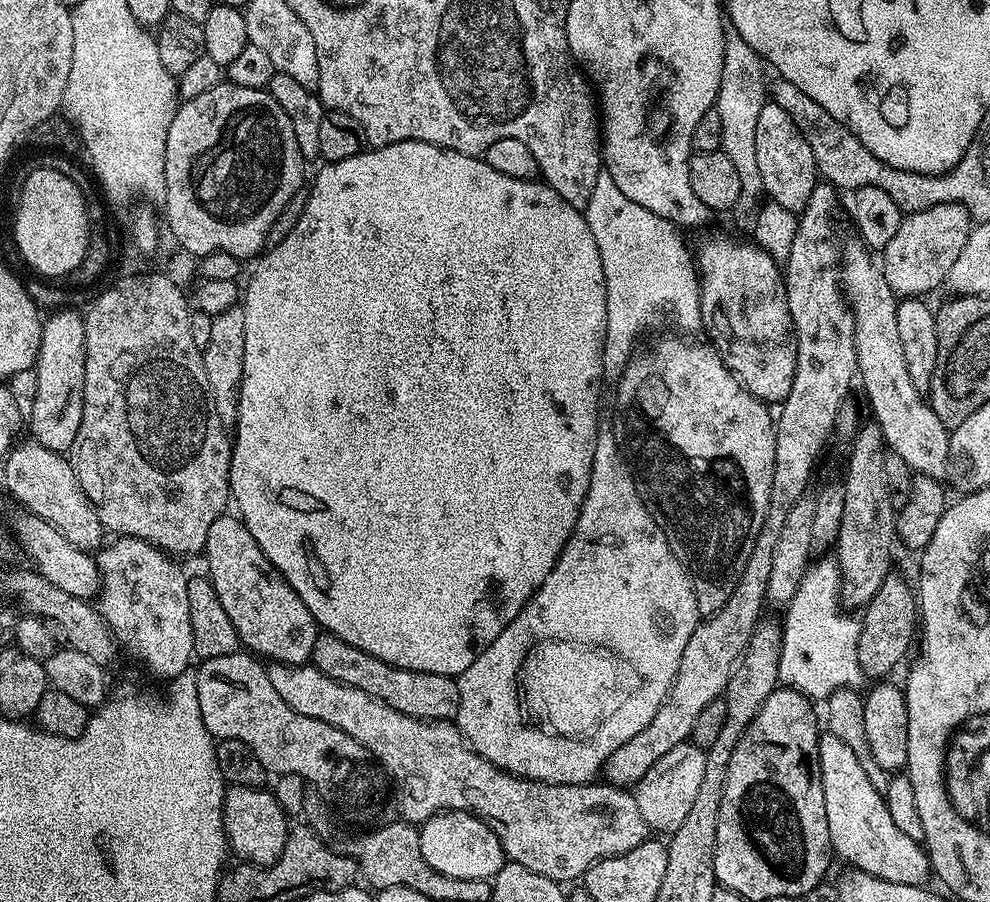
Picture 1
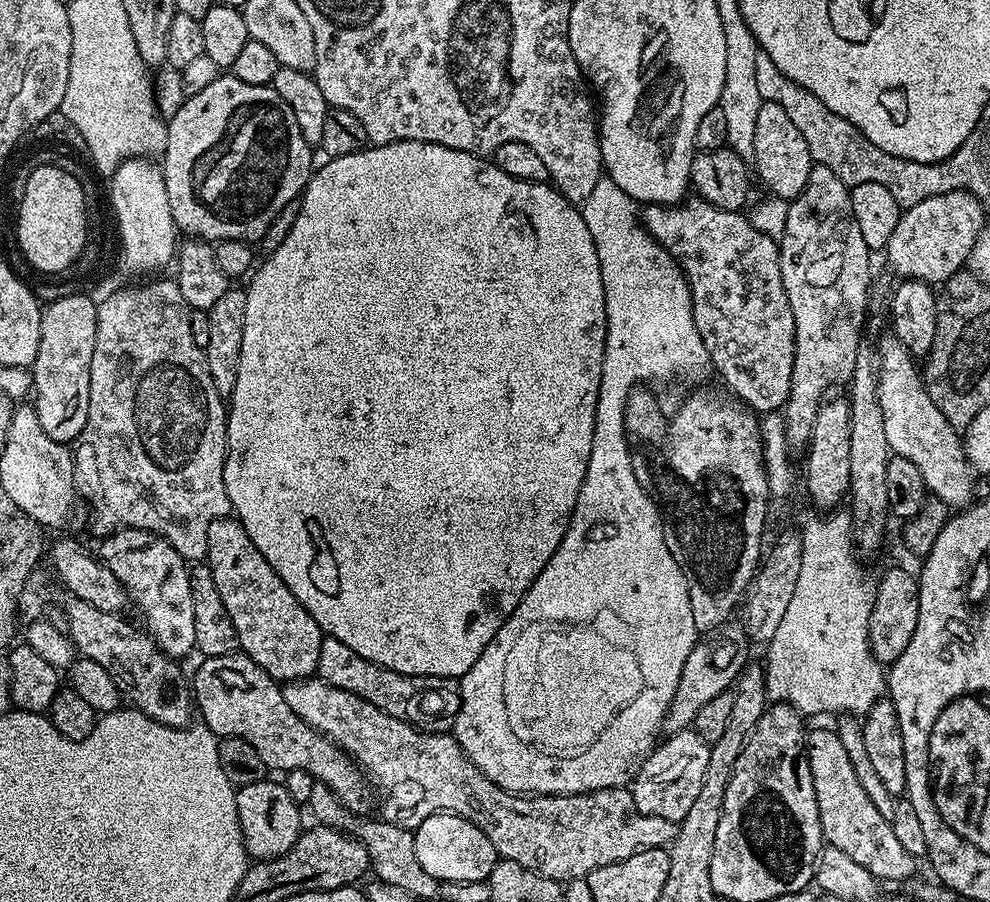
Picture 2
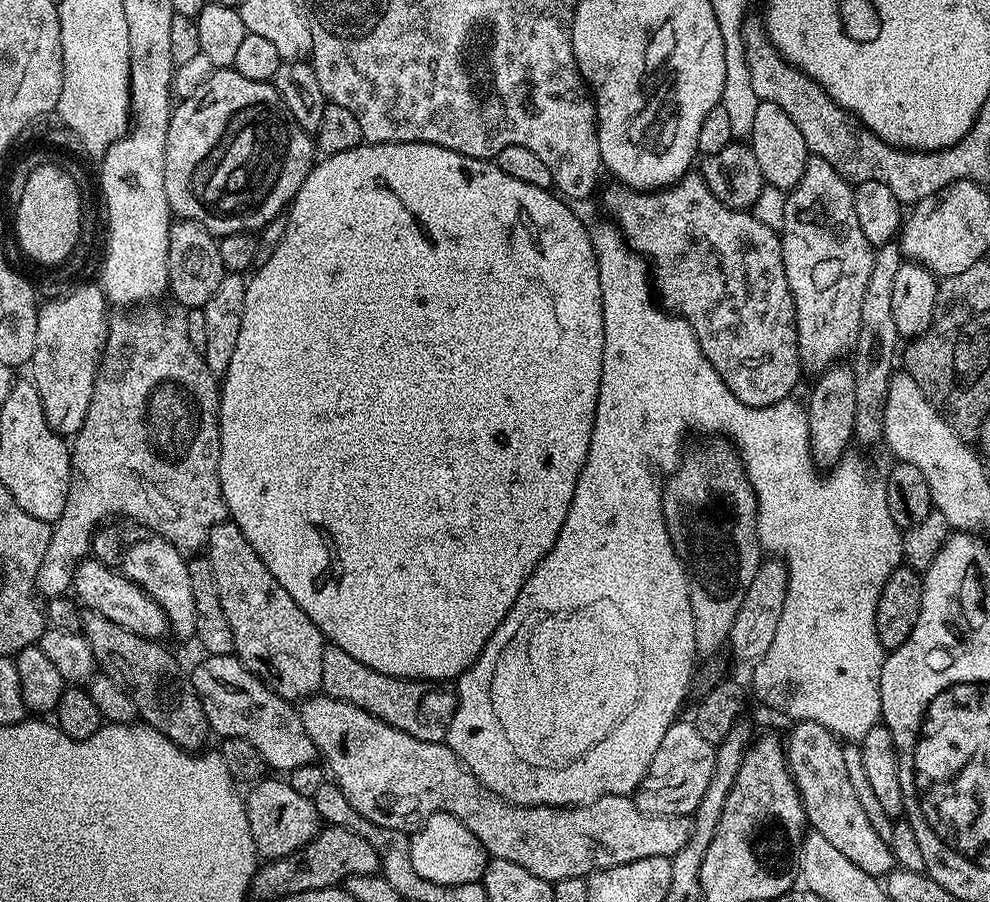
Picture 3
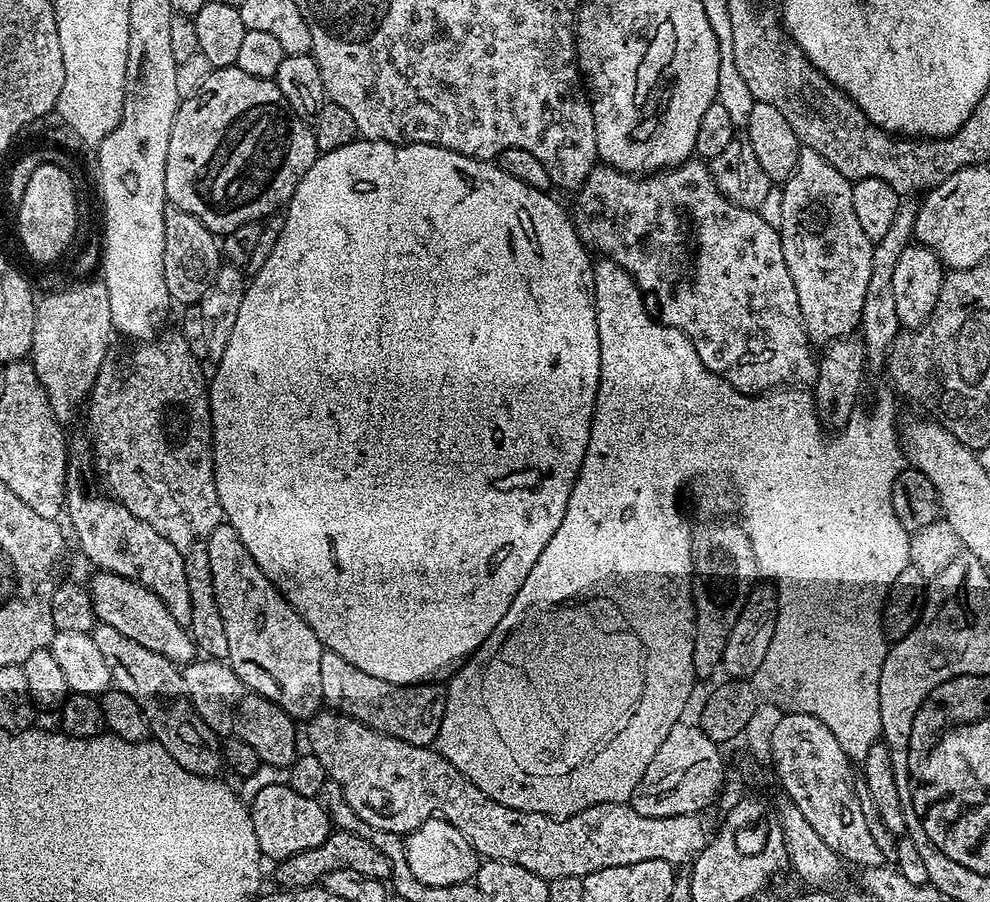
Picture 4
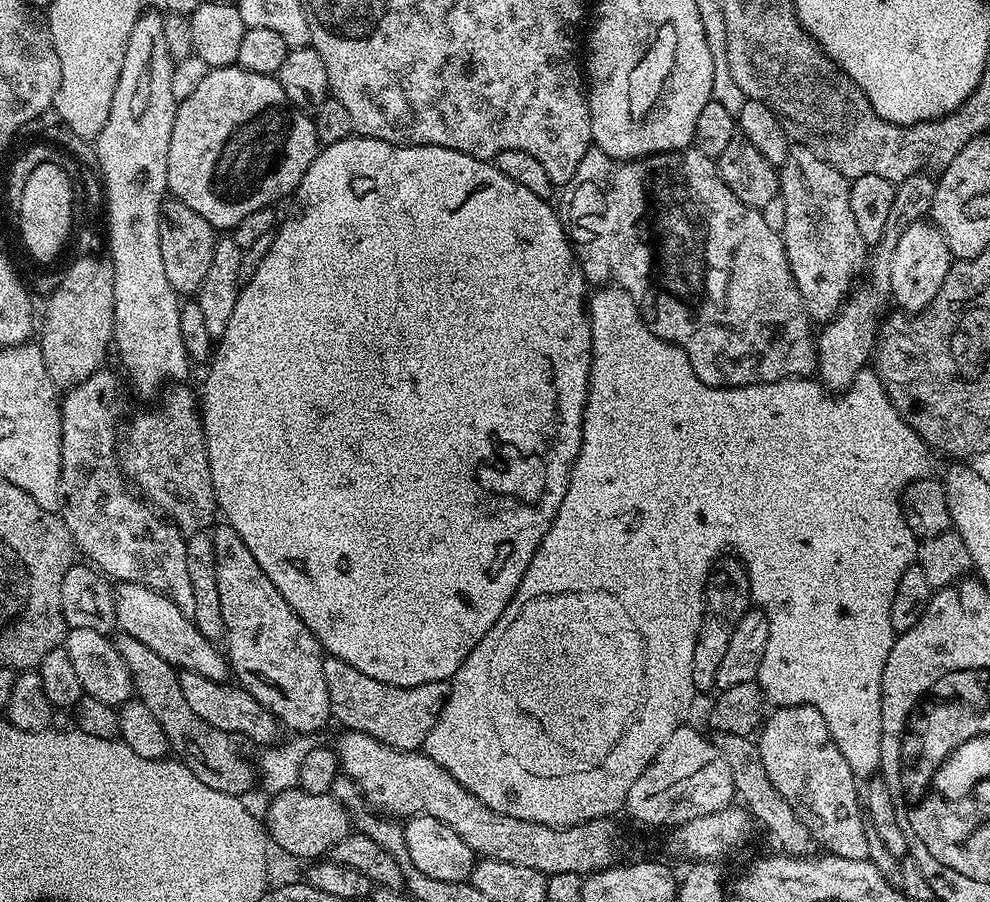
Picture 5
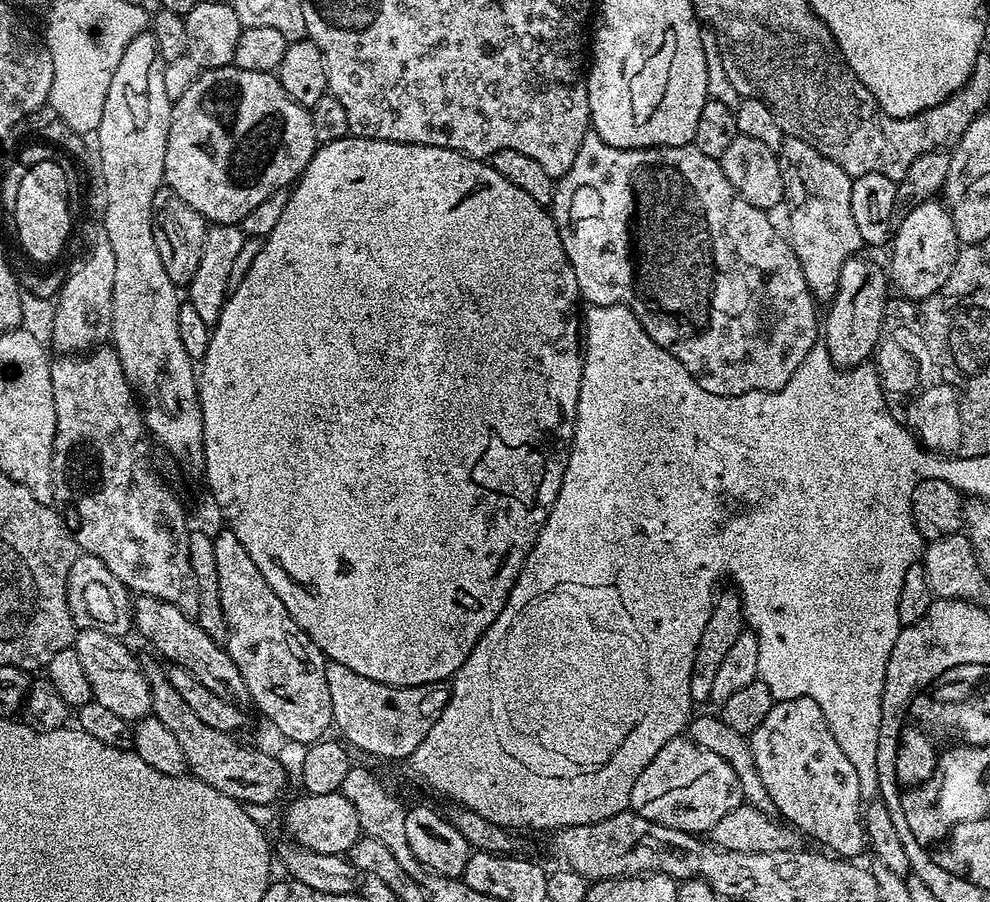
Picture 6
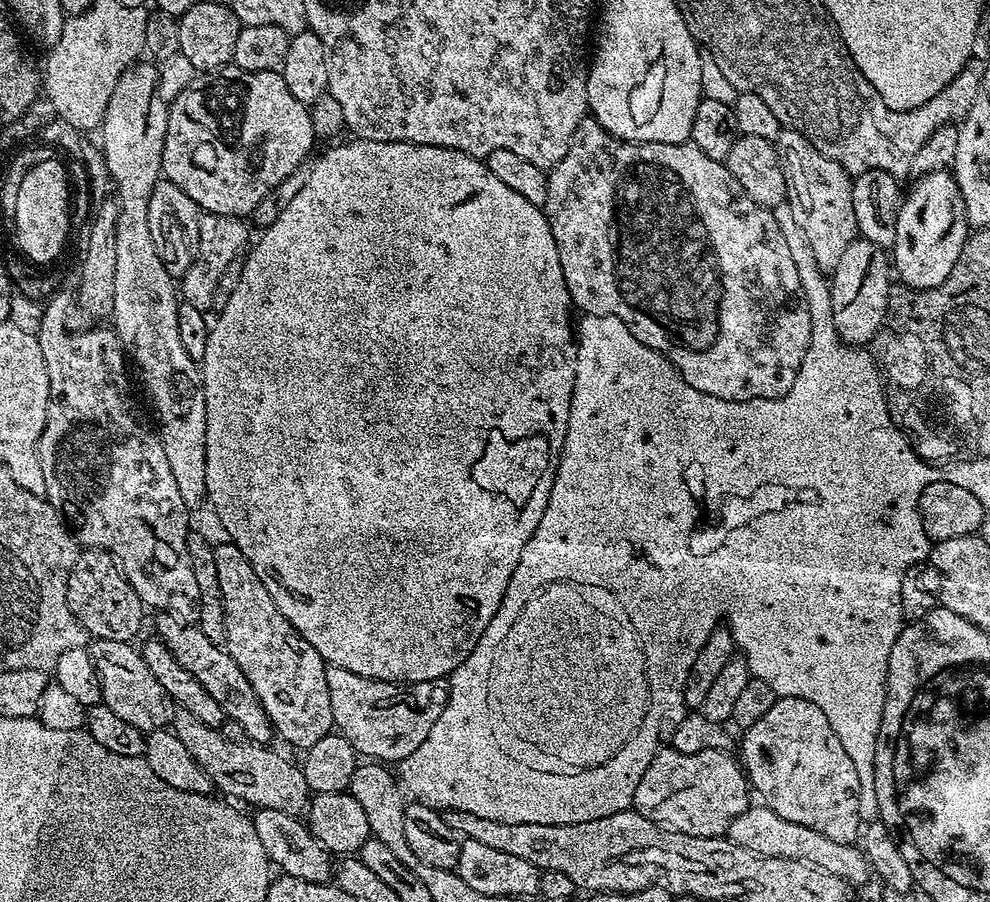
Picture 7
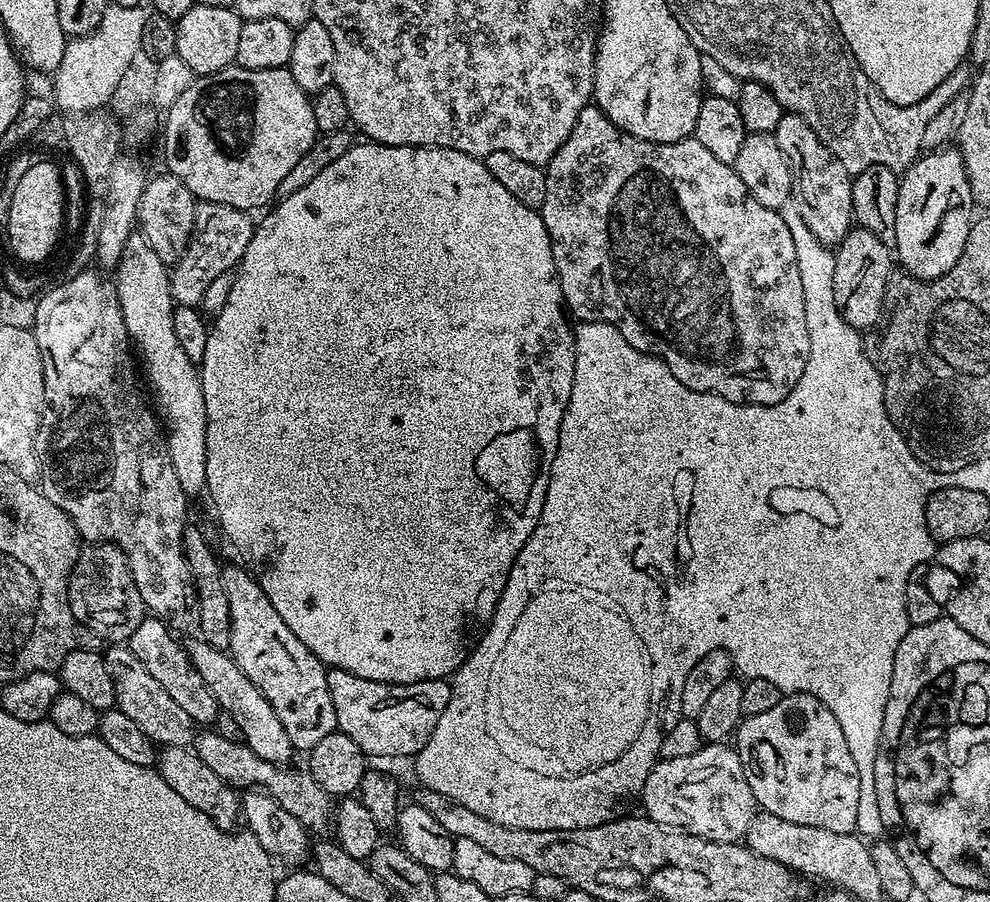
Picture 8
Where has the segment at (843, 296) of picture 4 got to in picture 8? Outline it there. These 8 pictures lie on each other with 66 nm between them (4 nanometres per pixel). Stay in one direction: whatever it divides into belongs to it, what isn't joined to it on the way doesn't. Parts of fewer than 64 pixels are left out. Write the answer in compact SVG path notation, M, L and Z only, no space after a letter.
M785 112L778 122L775 138L782 154L786 154L792 162L792 187L794 199L800 208L802 222L810 226L810 234L818 238L818 242L829 246L839 246L846 234L854 227L852 215L852 181L854 177L848 173L846 166L830 154L818 134L810 128L810 122L793 112Z

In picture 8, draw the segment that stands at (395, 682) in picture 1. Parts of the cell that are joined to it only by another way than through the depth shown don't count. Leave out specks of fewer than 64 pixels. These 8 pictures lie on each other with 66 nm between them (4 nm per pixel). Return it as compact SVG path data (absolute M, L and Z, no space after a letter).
M328 668L328 685L330 686L330 702L334 702L334 718L339 731L349 735L369 757L373 756L408 756L415 757L421 752L434 734L434 726L438 726L438 718L442 718L442 710L446 710L446 702L450 702L451 683L447 679L423 680L413 684L383 684L366 679L365 676L350 674L341 668Z

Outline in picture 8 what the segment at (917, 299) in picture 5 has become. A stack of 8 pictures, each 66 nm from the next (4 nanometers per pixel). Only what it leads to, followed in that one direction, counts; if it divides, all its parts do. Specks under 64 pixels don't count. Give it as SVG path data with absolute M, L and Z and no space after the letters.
M949 146L939 150L928 150L917 156L916 161L908 167L907 172L900 176L900 189L898 190L898 214L894 218L894 234L896 242L894 245L894 256L898 261L899 267L907 272L909 276L914 276L918 280L937 280L942 274L946 274L946 270L950 270L950 266L954 266L954 262L958 262L958 258L962 258L962 250L966 250L966 238L972 229L972 221L974 213L971 212L974 208L972 199L972 191L970 190L970 182L966 174L966 166L962 154L955 147Z

